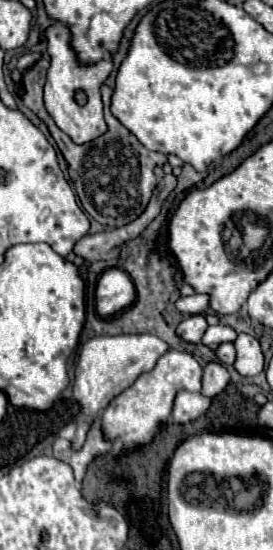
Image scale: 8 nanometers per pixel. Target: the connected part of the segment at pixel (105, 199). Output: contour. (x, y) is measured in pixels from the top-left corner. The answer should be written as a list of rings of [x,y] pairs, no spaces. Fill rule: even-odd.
[[[42,57],[34,67],[30,67],[24,77],[22,77],[22,85],[26,89],[26,95],[22,97],[24,105],[28,109],[32,109],[50,129],[56,145],[60,147],[64,159],[68,161],[68,173],[70,179],[76,187],[76,193],[80,197],[82,207],[86,209],[86,213],[90,217],[94,217],[98,223],[108,225],[108,227],[122,227],[130,221],[134,221],[148,205],[152,191],[158,185],[158,179],[154,175],[154,167],[156,165],[164,165],[166,163],[166,155],[162,153],[154,153],[148,151],[112,113],[110,113],[110,95],[112,93],[102,93],[102,103],[104,103],[104,119],[106,119],[106,133],[100,135],[98,139],[92,139],[90,143],[78,145],[74,143],[68,135],[64,135],[58,125],[54,123],[54,119],[50,119],[46,107],[44,107],[44,99],[42,99],[42,89],[46,81],[47,69],[50,66],[48,57]]]

